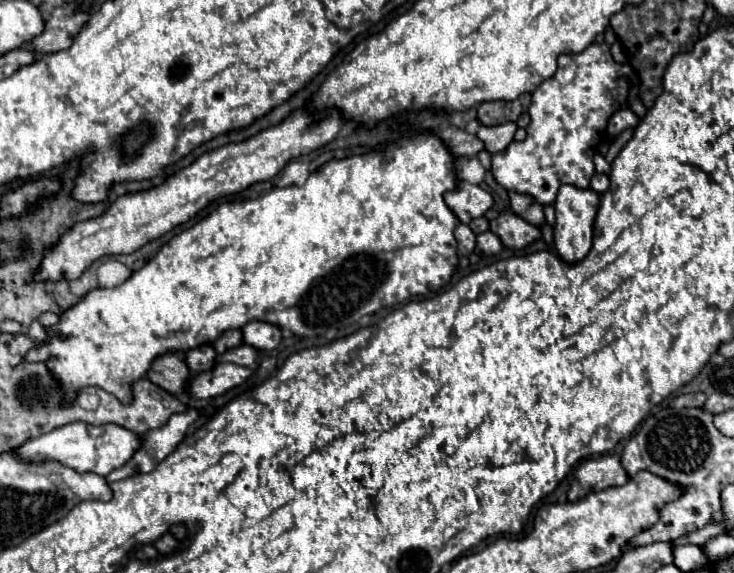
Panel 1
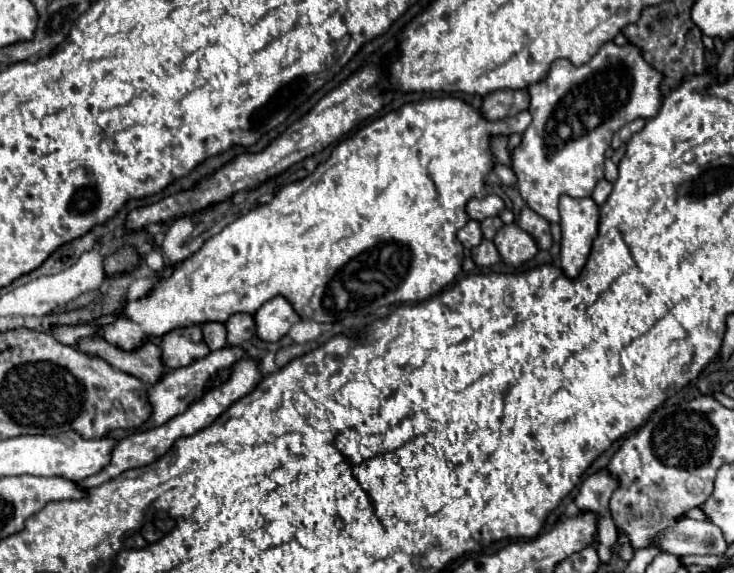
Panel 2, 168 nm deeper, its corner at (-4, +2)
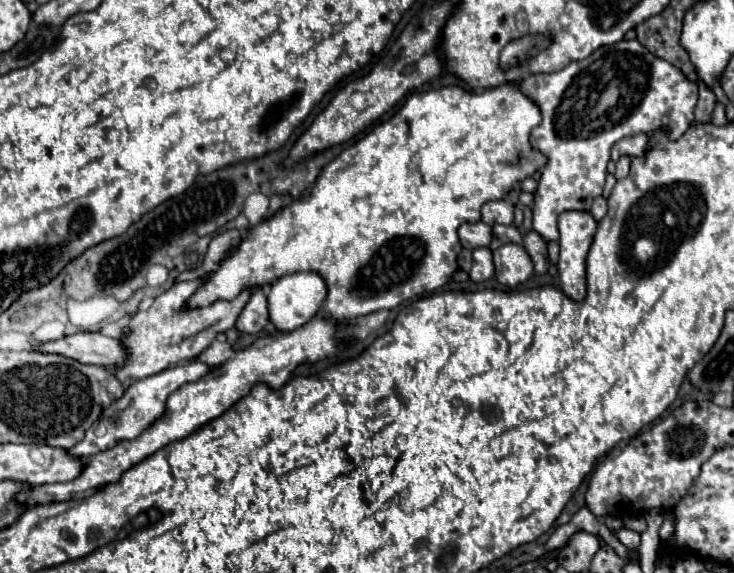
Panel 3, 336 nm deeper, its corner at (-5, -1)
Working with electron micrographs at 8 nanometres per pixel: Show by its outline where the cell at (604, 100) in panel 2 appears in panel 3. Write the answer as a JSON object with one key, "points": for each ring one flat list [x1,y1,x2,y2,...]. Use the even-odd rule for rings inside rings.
{"points":[[620,40,612,46,598,48,588,58,568,64,564,70,554,74,528,74,520,84,520,92,528,96,542,112,542,122,530,134,530,144,534,150,540,150,548,162,542,168,538,188,534,192,534,230,544,236,544,240,558,240,556,218,564,210,590,210,592,200,602,194,606,180,606,164,610,160,610,148,620,138,632,134,648,134,660,128,662,124,670,128,672,140,680,138,688,124,694,120,694,108,698,102,698,86,690,80,684,80,684,74,652,56,638,40]]}

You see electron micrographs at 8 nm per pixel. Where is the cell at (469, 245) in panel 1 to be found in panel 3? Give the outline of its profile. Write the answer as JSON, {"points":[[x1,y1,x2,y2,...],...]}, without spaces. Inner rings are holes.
{"points":[[484,222,462,224,462,226,458,228,458,236,460,236,462,246,468,248,468,250,474,250,474,248,480,248,480,246,488,246,490,240,492,240,490,226,484,224]]}

